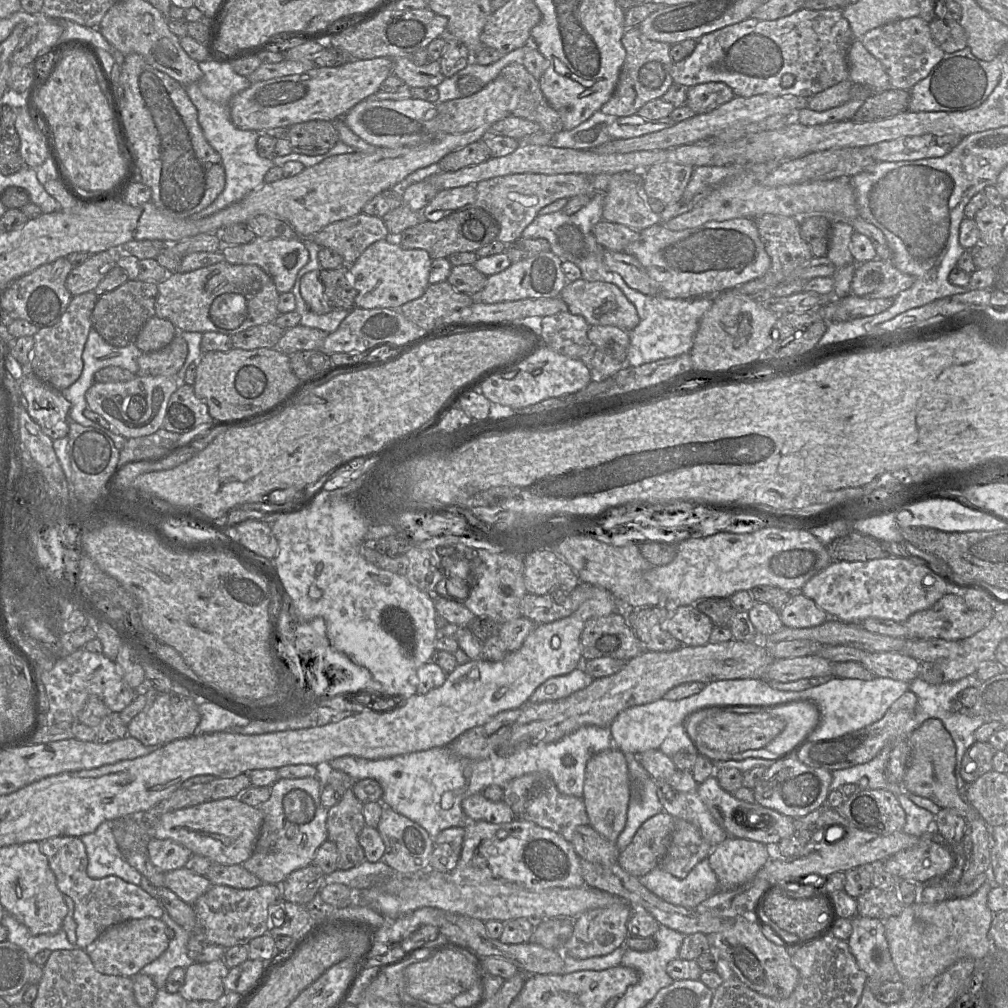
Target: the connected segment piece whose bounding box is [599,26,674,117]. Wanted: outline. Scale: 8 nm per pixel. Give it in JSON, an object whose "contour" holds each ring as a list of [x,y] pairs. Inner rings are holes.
{"contour":[[[638,26],[626,28],[622,44],[626,50],[626,58],[620,71],[618,83],[610,99],[599,110],[604,114],[617,117],[636,114],[647,102],[662,98],[674,83],[671,76],[674,61],[670,56],[670,44],[648,39]]]}

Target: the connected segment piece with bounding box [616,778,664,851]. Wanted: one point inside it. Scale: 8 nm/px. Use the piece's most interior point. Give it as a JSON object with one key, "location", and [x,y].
{"location":[639,810]}

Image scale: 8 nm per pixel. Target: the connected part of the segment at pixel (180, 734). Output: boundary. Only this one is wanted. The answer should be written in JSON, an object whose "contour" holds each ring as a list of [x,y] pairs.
{"contour":[[[162,693],[154,703],[137,714],[127,725],[127,735],[145,746],[162,746],[176,739],[187,738],[196,733],[201,715],[199,701],[176,693]]]}

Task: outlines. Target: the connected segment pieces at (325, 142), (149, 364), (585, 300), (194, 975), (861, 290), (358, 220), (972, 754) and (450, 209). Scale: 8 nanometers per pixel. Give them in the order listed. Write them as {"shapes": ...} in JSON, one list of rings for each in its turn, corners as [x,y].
{"shapes":[[[[312,120],[289,128],[293,152],[307,156],[325,154],[340,140],[335,121]]],[[[176,329],[176,335],[168,345],[158,351],[142,353],[142,355],[138,358],[138,374],[135,375],[176,376],[185,362],[187,353],[187,343],[178,334]]],[[[583,278],[568,282],[560,293],[567,305],[567,311],[582,316],[590,325],[611,325],[624,331],[631,331],[639,324],[639,316],[635,306],[614,284],[601,281],[587,281]]],[[[223,959],[210,963],[193,963],[187,967],[179,994],[187,1001],[217,1001],[225,992],[224,979],[230,968]]],[[[875,259],[856,266],[850,293],[865,299],[893,299],[913,283],[911,275],[899,271],[890,261]]],[[[361,212],[327,225],[311,238],[320,247],[337,251],[349,266],[370,245],[386,239],[389,234],[382,218]]],[[[975,742],[965,753],[960,775],[965,783],[975,782],[986,772],[992,771],[992,758],[996,750],[988,742]]],[[[466,185],[462,187],[439,190],[435,197],[422,210],[422,215],[425,220],[439,221],[445,216],[461,210],[464,206],[474,205],[476,199],[476,189],[474,185]]]]}

